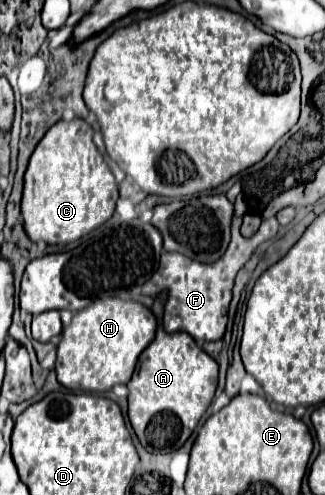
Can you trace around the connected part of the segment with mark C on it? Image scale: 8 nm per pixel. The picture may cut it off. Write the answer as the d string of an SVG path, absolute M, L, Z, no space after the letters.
M83 119L59 121L35 147L25 171L21 199L27 235L45 243L71 243L103 225L115 211L117 183L93 143L93 129Z

